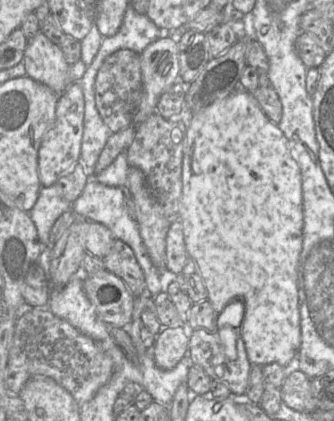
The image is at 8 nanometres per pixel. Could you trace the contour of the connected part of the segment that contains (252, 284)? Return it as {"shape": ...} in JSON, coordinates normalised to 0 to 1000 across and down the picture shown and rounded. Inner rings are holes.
{"shape":[[[713,211],[575,276],[554,321],[536,523],[548,537],[563,606],[596,632],[623,691],[620,713],[629,715],[647,746],[662,746],[674,729],[701,715],[716,715],[731,729],[719,779],[749,862],[778,869],[832,862],[856,874],[865,867],[877,867],[877,855],[889,848],[901,819],[901,758],[892,701],[892,622],[907,580],[901,409],[889,385],[871,371],[865,340],[850,316],[832,297],[802,283],[751,219]]]}

